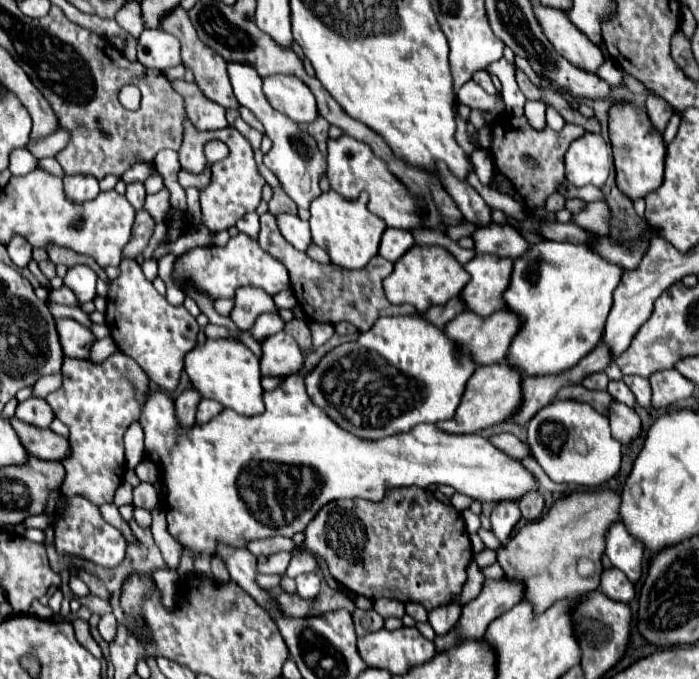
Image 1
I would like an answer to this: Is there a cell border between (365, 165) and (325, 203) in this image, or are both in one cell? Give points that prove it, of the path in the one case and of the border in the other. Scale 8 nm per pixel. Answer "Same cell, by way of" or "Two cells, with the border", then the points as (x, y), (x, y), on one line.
Two cells, with the border (331, 189), (349, 201), (357, 200), (363, 193), (367, 193), (369, 196), (368, 210), (382, 218), (387, 227)

